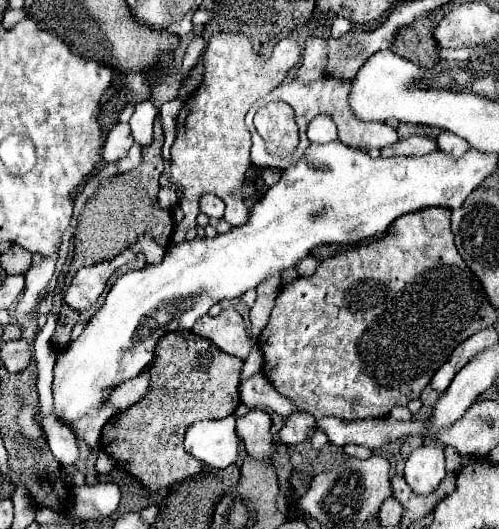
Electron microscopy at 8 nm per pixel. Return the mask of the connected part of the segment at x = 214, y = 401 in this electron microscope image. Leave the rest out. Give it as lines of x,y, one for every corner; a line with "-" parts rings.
175,331
167,333
157,341
155,357
149,365
149,391
147,395
137,401
127,411
121,411
111,417
109,425
103,427
99,447
105,451
119,467
123,467
129,475
139,479
149,491
157,491
161,487
171,487
175,483
181,483
193,475
197,475
203,469
203,463
189,455
183,449
183,435
189,425
201,421
201,419
223,419
233,415
233,411
239,405
239,373
241,373
243,361
219,351
211,341
193,335
191,331

